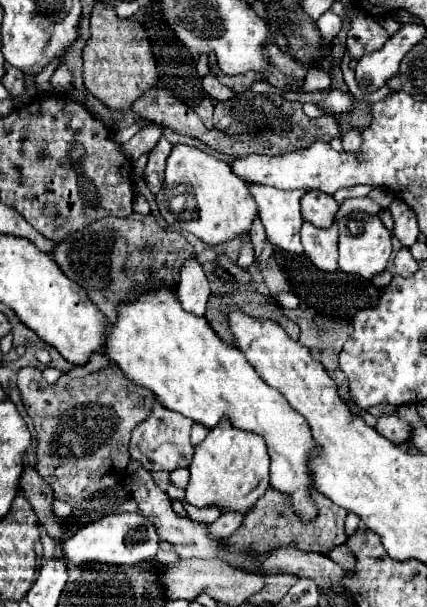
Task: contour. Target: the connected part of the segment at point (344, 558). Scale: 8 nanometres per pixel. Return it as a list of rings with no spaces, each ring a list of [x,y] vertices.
[[[340,545],[340,547],[332,549],[332,551],[328,553],[328,557],[330,557],[332,561],[336,561],[338,565],[342,565],[344,569],[354,569],[354,565],[356,565],[356,557],[352,555],[352,551],[350,551],[346,545]]]

